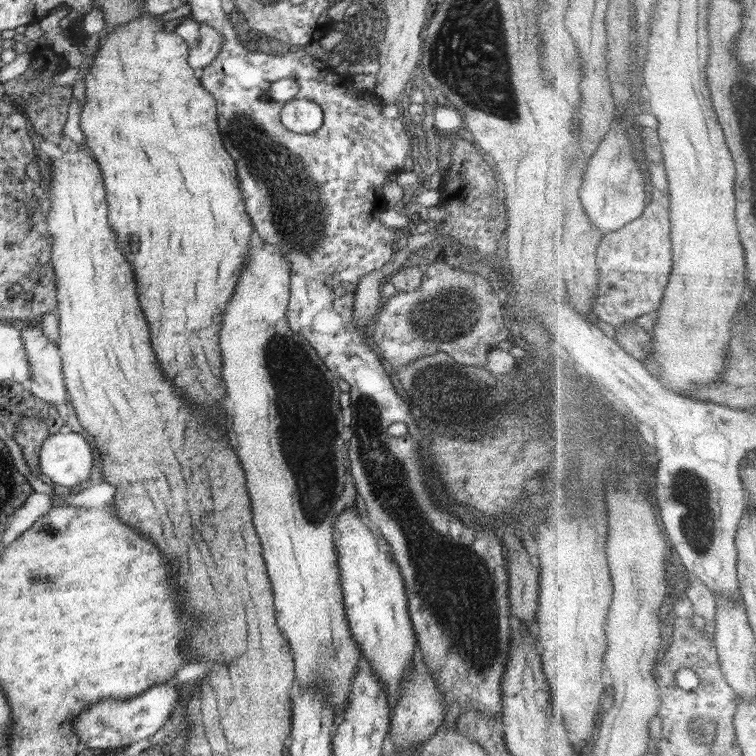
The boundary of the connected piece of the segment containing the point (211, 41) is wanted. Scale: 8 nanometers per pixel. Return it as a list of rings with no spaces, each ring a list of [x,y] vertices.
[[[207,24],[199,25],[199,36],[201,39],[190,47],[187,56],[190,68],[194,70],[208,66],[216,58],[223,41],[222,34]]]

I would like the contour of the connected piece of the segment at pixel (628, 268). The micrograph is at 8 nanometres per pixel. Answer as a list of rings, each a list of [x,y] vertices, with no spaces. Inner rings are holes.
[[[654,187],[644,216],[614,234],[606,235],[602,242],[599,249],[601,289],[594,312],[616,330],[661,309],[674,270],[672,217],[671,194]]]

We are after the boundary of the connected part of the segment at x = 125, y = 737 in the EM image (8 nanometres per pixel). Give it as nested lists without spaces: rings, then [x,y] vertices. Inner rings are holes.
[[[175,678],[164,685],[152,686],[139,696],[120,699],[106,699],[89,706],[74,720],[74,732],[79,742],[86,744],[88,750],[115,751],[120,746],[130,746],[140,740],[154,736],[170,720],[179,692]]]

